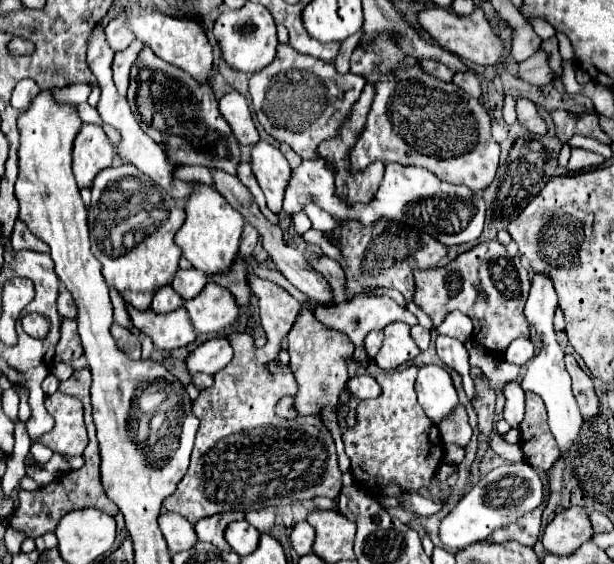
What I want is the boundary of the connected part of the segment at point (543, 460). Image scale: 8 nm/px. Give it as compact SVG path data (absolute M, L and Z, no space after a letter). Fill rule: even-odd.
M525 393L525 407L525 419L519 427L523 457L527 463L547 471L559 457L559 447L551 435L545 405L539 395Z

